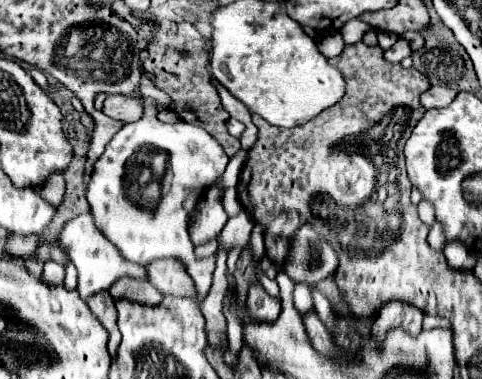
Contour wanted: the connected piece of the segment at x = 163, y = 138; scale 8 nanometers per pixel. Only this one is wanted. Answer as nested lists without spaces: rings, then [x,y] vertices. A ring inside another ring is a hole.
[[[142,98],[142,104],[144,104],[142,118],[138,122],[122,126],[114,134],[114,138],[106,144],[104,154],[96,160],[90,182],[88,182],[86,196],[88,196],[92,216],[94,216],[98,230],[122,252],[124,258],[138,262],[138,264],[146,264],[156,258],[184,260],[188,274],[192,276],[196,292],[198,292],[198,296],[196,296],[198,304],[202,304],[213,283],[218,253],[221,250],[228,252],[234,247],[246,246],[254,223],[246,210],[242,210],[236,216],[228,219],[217,237],[219,248],[211,258],[198,260],[194,256],[194,252],[192,252],[194,246],[188,236],[190,216],[196,208],[200,194],[210,186],[210,178],[220,178],[224,174],[230,158],[224,152],[224,148],[216,142],[216,138],[212,138],[206,130],[200,130],[198,126],[188,124],[188,122],[164,124],[158,120],[158,108],[156,108],[158,102],[156,100]],[[140,148],[154,148],[154,150],[162,150],[164,155],[169,155],[166,160],[164,178],[158,180],[162,184],[160,202],[158,204],[154,202],[150,206],[144,206],[142,202],[138,202],[136,196],[130,196],[130,184],[126,184],[126,162]],[[172,159],[181,162],[182,180],[180,180],[180,165],[174,167]]]

